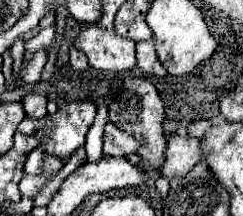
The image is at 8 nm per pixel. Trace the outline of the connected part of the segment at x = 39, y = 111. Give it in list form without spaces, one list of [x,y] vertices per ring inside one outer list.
[[[31,91],[23,97],[23,107],[25,107],[25,113],[29,119],[41,119],[43,115],[47,115],[45,105],[47,105],[47,97],[41,93]]]

